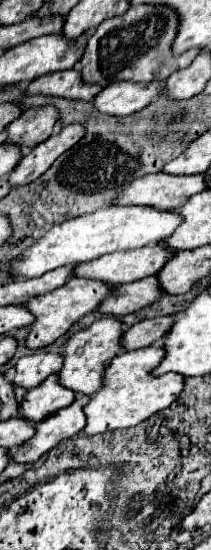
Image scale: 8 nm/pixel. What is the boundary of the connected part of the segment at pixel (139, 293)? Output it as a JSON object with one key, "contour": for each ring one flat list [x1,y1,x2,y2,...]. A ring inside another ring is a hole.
{"contour":[[155,276,143,278,139,282,113,286,97,310,105,316,125,316,151,304,159,294,161,290]]}

